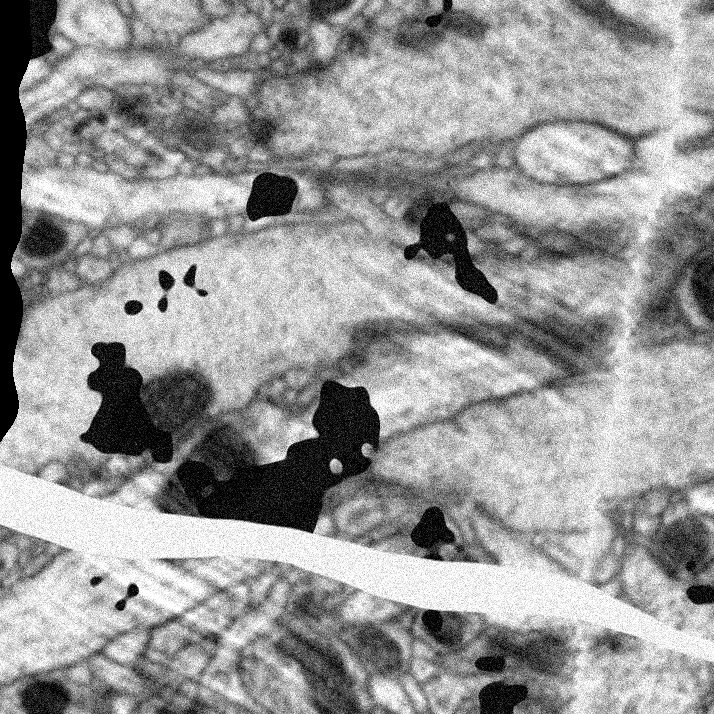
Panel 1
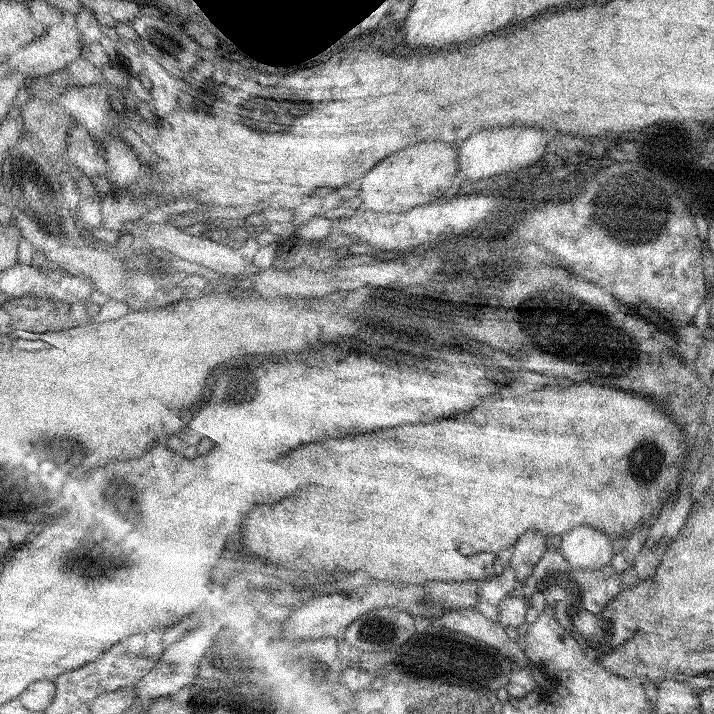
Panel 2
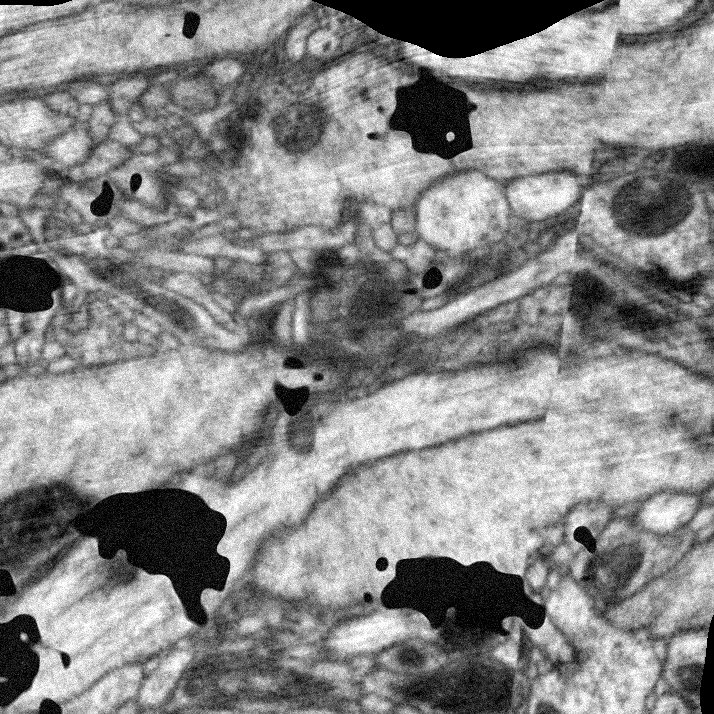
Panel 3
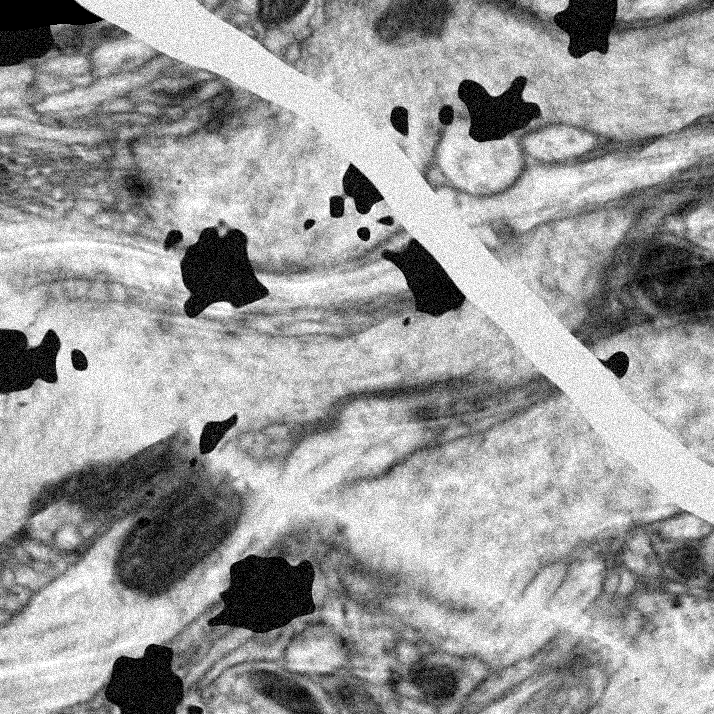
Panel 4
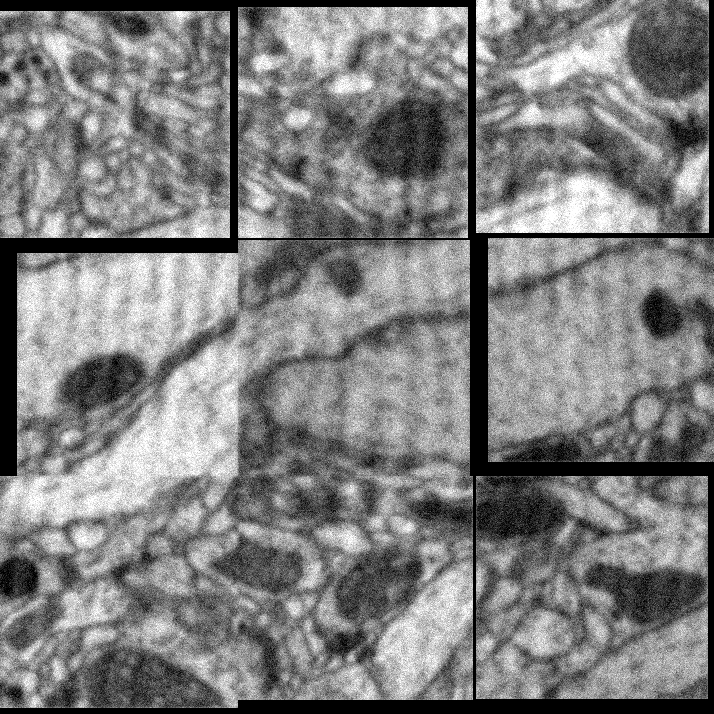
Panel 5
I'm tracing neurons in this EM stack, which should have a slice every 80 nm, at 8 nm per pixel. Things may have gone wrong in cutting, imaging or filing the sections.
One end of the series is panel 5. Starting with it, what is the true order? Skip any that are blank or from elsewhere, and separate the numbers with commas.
5, 3, 2, 1, 4

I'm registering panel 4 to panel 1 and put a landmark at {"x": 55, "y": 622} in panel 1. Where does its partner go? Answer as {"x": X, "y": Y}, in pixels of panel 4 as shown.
{"x": 62, "y": 661}

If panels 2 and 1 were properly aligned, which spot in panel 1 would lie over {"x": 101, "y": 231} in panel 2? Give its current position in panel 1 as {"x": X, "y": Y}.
{"x": 254, "y": 159}

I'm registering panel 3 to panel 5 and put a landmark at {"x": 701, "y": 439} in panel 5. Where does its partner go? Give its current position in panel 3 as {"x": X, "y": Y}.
{"x": 639, "y": 554}

